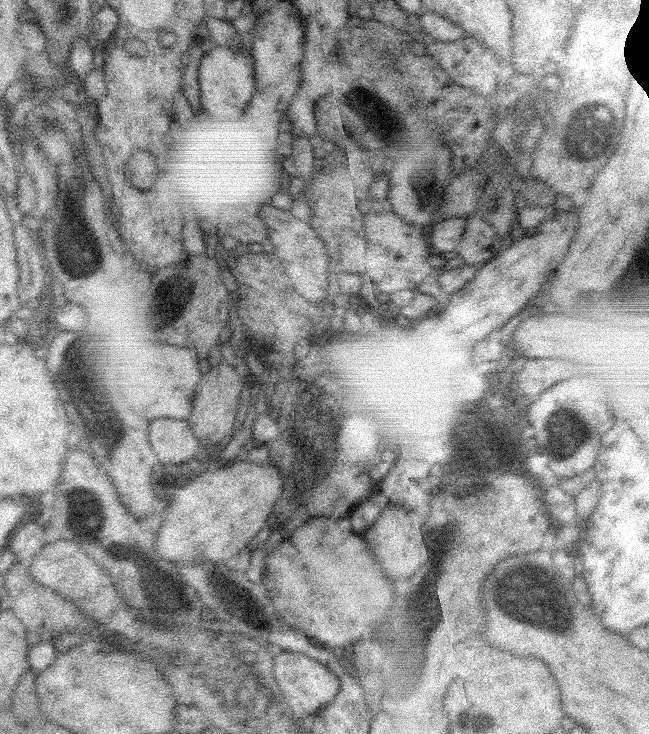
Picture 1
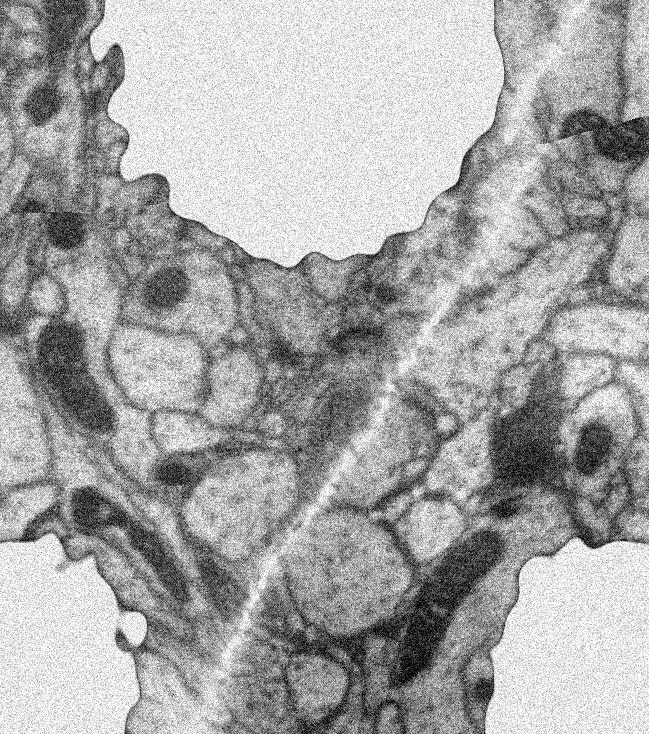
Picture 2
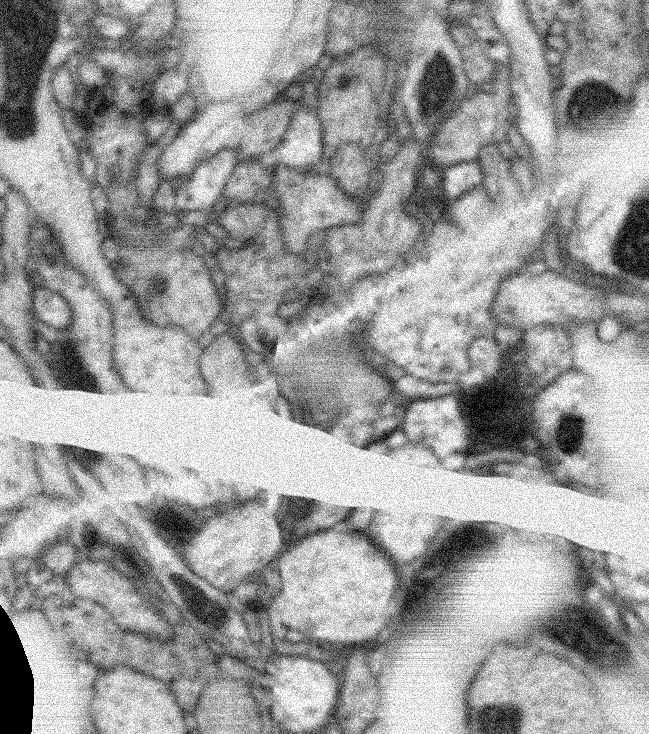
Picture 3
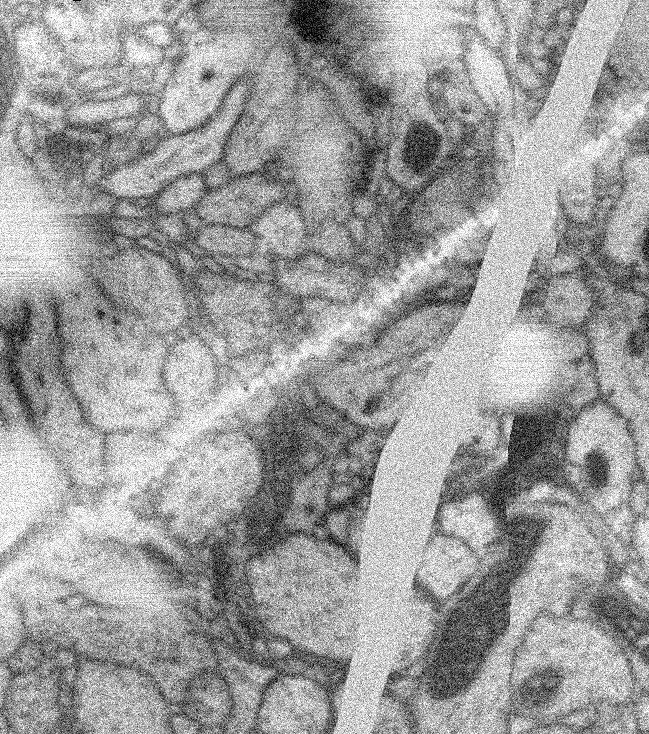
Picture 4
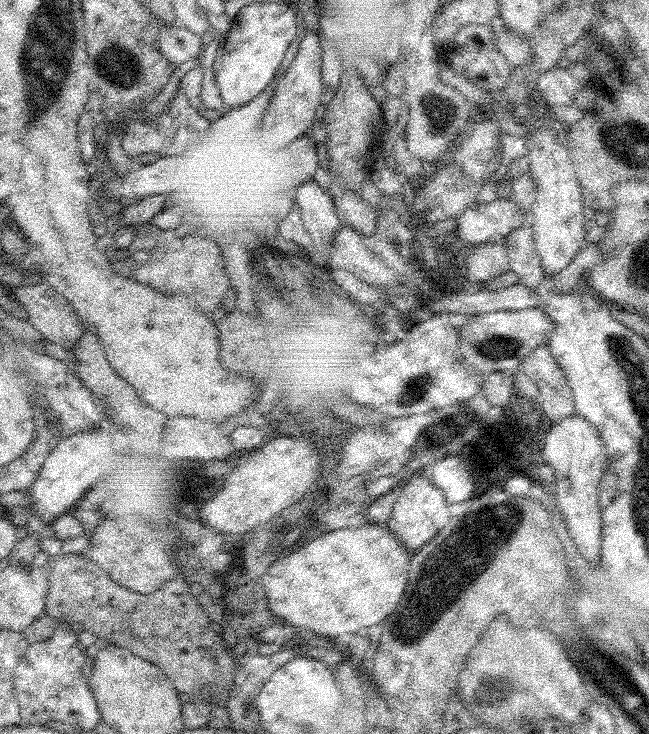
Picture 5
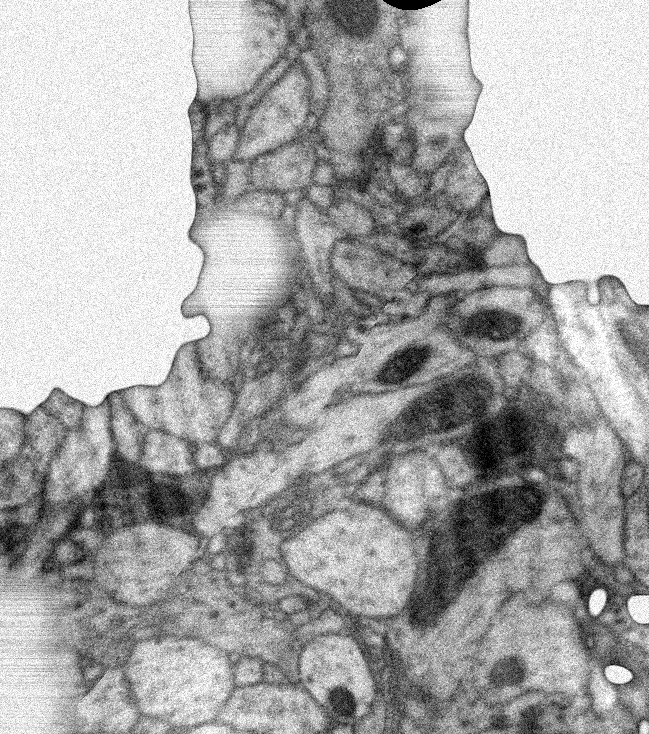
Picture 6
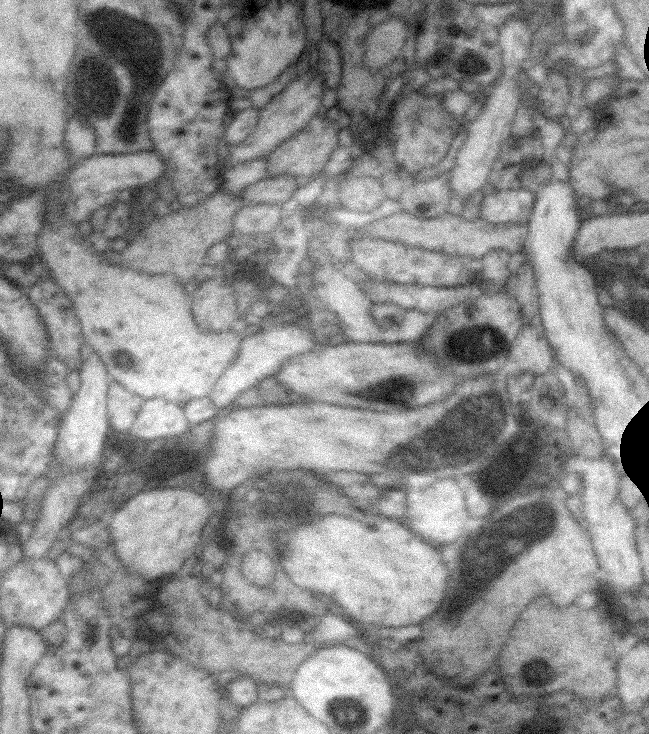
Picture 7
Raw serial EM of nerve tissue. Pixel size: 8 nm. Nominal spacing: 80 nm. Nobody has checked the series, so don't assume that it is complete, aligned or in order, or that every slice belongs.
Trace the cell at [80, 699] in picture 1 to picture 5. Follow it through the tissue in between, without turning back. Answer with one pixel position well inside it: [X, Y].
[141, 701]

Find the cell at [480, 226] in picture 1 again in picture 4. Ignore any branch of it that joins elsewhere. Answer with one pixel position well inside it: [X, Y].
[470, 245]

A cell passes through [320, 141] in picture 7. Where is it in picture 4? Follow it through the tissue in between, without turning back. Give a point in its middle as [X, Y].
[236, 206]

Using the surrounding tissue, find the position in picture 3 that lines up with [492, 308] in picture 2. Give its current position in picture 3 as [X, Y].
[452, 280]

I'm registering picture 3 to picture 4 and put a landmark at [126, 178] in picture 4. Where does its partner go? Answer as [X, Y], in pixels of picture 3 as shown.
[167, 156]

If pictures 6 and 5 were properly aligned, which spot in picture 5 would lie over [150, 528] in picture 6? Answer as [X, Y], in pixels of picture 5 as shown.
[162, 513]

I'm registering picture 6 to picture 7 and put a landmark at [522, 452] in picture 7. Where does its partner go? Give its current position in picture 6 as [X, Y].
[520, 428]

